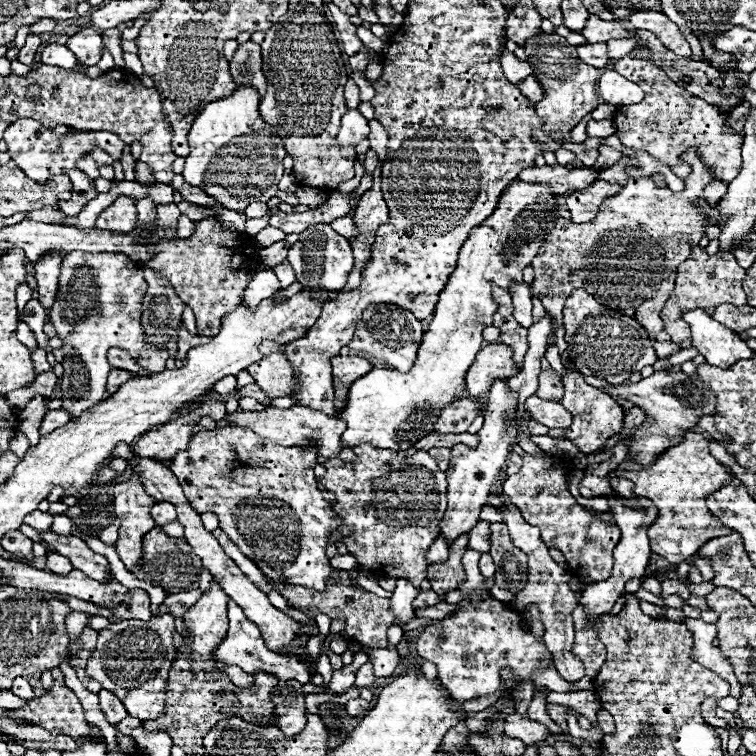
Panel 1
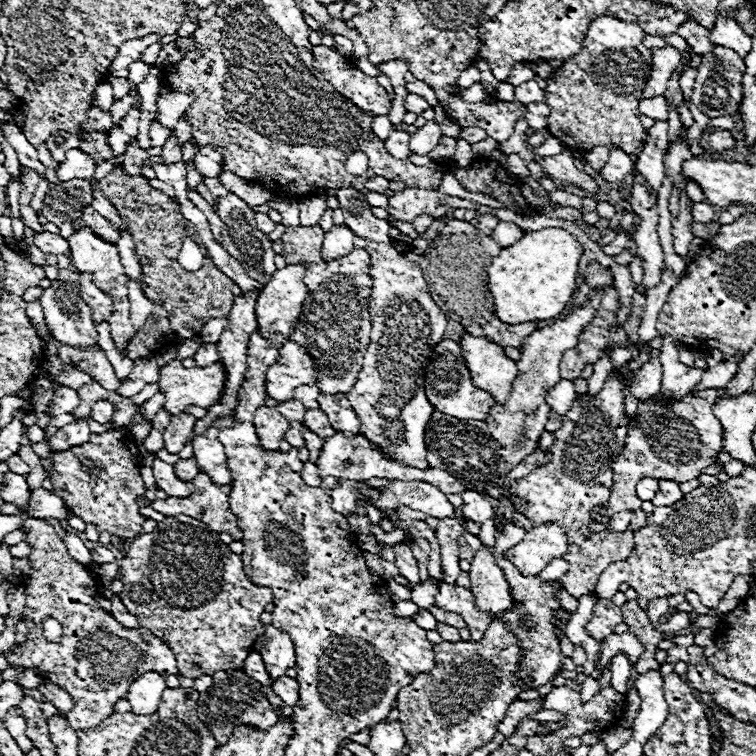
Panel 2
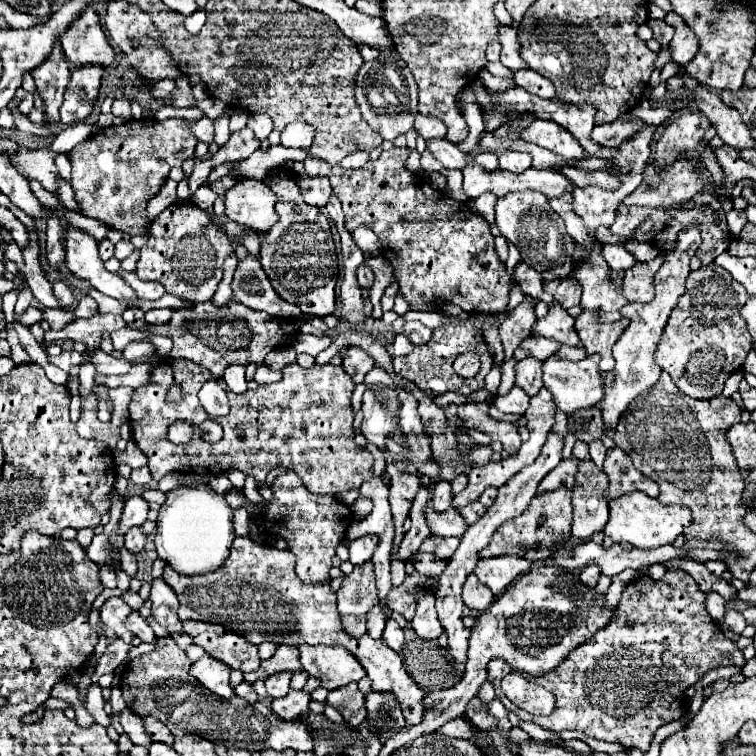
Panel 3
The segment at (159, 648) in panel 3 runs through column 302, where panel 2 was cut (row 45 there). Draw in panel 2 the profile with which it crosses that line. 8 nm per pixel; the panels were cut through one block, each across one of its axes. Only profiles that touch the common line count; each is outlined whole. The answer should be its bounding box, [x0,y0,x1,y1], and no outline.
[710,16,752,56]

